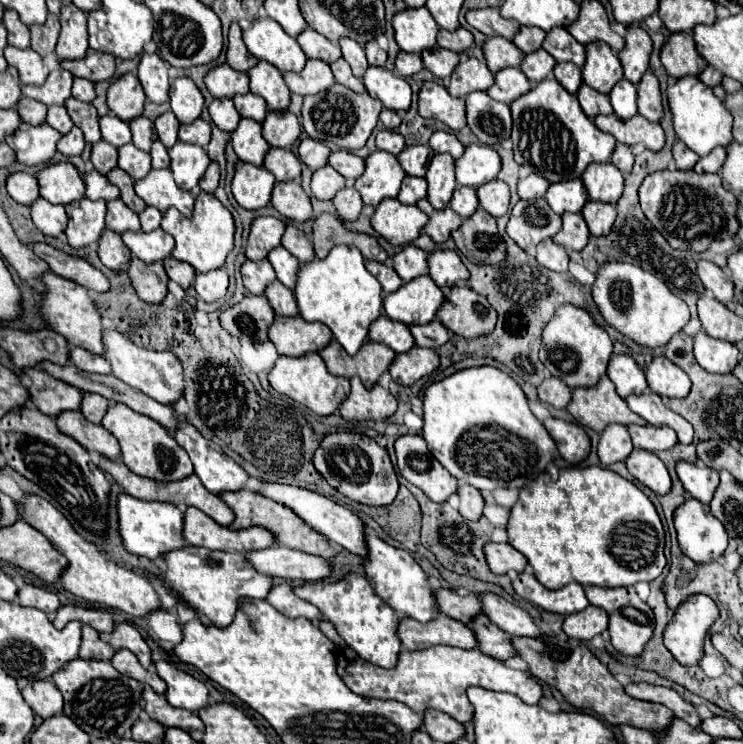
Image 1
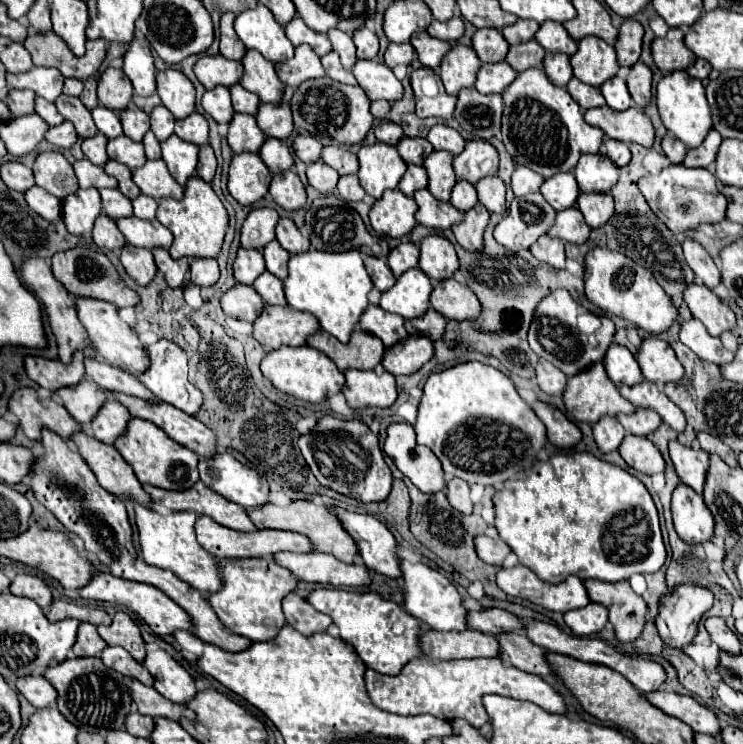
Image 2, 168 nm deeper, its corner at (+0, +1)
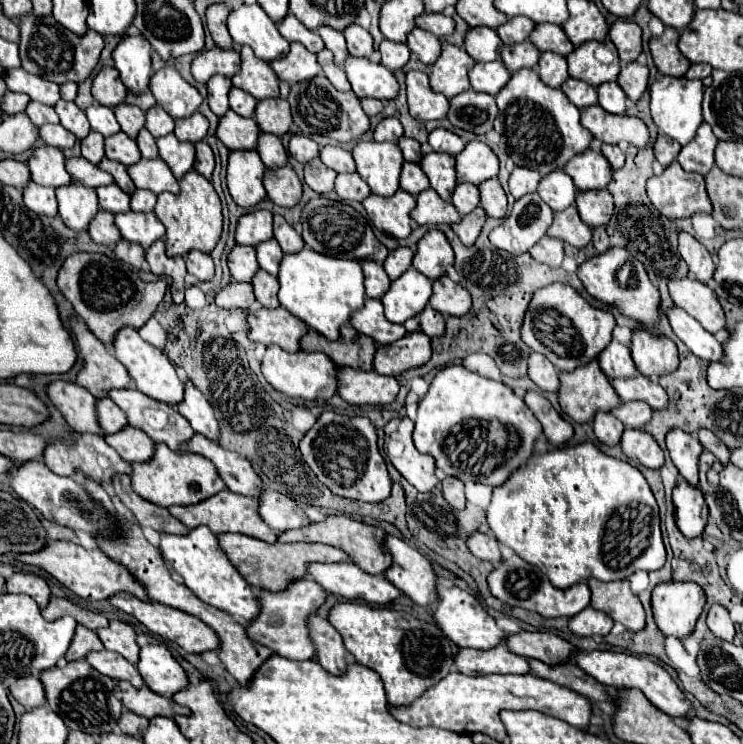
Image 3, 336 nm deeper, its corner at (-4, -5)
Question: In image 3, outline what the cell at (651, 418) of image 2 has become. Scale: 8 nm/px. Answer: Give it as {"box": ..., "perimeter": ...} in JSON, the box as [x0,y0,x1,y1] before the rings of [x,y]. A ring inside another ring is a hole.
{"box":[611,401,651,429],"perimeter":[[[627,401],[627,403],[619,403],[615,409],[611,409],[611,413],[617,419],[621,419],[625,427],[643,429],[643,425],[651,417],[651,407],[645,401]]]}

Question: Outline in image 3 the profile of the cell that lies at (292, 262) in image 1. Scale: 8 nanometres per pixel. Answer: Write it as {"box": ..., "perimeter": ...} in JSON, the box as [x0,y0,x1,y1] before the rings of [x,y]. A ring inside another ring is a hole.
{"box":[255,239,283,277],"perimeter":[[[269,239],[269,241],[259,243],[255,247],[255,251],[257,251],[257,263],[259,263],[259,267],[275,277],[277,275],[277,265],[279,265],[279,261],[283,257],[283,251],[281,251],[279,243],[275,239]]]}

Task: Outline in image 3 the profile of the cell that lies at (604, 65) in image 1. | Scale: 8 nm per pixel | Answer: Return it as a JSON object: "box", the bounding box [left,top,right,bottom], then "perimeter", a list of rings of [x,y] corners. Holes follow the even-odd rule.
{"box":[567,41,621,87],"perimeter":[[[587,41],[579,47],[575,47],[569,55],[567,55],[567,63],[569,63],[569,75],[575,77],[575,79],[581,79],[581,81],[587,81],[589,85],[597,87],[605,81],[615,81],[621,67],[619,63],[611,63],[611,65],[605,65],[605,63],[599,63],[593,55],[595,47],[599,43],[597,41]]]}

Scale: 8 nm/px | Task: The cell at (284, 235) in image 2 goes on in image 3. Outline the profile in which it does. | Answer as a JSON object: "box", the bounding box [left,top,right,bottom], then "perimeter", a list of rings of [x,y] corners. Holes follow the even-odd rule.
{"box":[273,215,305,253],"perimeter":[[[273,215],[273,237],[281,245],[283,253],[297,253],[297,249],[305,247],[301,235],[281,215]]]}

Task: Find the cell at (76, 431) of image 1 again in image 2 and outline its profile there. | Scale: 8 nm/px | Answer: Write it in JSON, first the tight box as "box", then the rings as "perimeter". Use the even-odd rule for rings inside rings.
{"box":[71,431,149,505],"perimeter":[[[77,431],[71,435],[73,445],[83,455],[91,471],[97,475],[99,483],[119,499],[125,495],[133,495],[137,503],[149,505],[149,495],[143,491],[141,483],[137,481],[131,465],[123,459],[123,455],[107,443],[97,441],[93,435],[85,431]]]}

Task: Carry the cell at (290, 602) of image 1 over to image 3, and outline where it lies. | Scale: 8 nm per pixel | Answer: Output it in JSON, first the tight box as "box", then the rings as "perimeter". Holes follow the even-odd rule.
{"box":[309,615,349,675],"perimeter":[[[313,615],[309,619],[309,629],[311,629],[313,643],[317,645],[319,665],[333,675],[343,675],[349,661],[347,661],[347,649],[343,645],[343,637],[339,635],[339,631],[319,615]]]}

